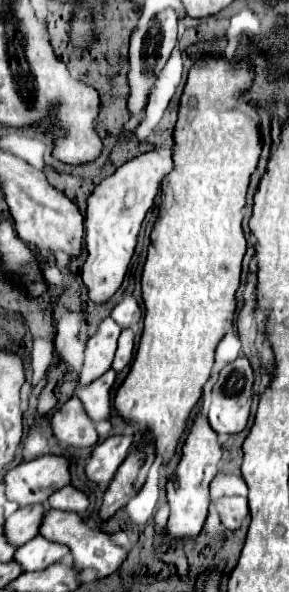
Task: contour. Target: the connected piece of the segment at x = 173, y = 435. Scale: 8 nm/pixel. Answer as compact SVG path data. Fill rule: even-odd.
M204 55L188 71L184 93L180 99L178 121L174 129L172 161L174 169L162 179L160 213L150 235L150 247L146 265L142 271L142 301L144 301L144 333L130 367L128 377L116 393L116 411L140 425L140 441L130 451L128 459L116 471L100 509L102 519L120 511L146 481L148 469L158 455L168 461L174 455L180 435L186 429L190 411L202 395L204 383L210 379L214 365L214 351L226 331L232 327L236 309L236 289L240 285L242 257L246 251L246 239L242 231L242 217L246 205L246 191L250 175L258 165L262 151L260 115L258 107L244 99L244 91L254 83L254 69L248 59L226 59L222 55Z

